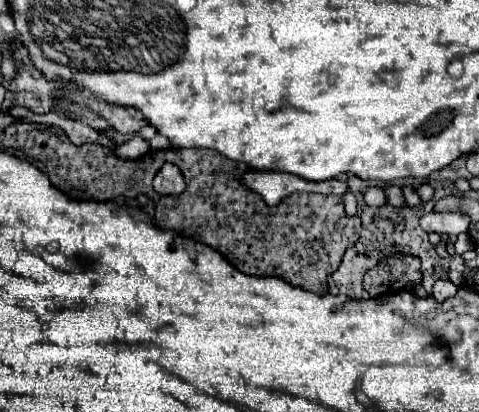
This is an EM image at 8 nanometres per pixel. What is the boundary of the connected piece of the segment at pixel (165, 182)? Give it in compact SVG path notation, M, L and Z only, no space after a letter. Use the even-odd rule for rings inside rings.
M164 164L154 178L154 190L160 195L180 195L185 189L184 178L174 164Z

